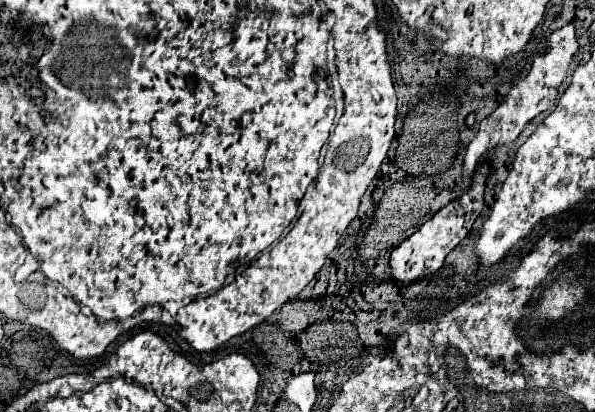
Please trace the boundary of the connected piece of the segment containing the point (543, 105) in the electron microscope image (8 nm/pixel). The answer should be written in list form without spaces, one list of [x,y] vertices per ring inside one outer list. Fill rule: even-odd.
[[[567,23],[565,27],[561,27],[561,29],[557,29],[549,35],[549,49],[543,55],[537,55],[533,59],[533,65],[531,65],[529,73],[525,77],[517,79],[515,85],[511,87],[509,95],[501,101],[501,105],[487,119],[483,119],[479,123],[479,133],[467,147],[463,175],[473,175],[475,167],[481,163],[481,159],[487,155],[487,151],[497,147],[499,143],[513,141],[531,119],[535,119],[543,111],[549,111],[555,105],[559,85],[565,79],[565,71],[567,71],[575,51],[579,51],[579,43],[577,43],[577,37],[575,37],[573,23]]]

